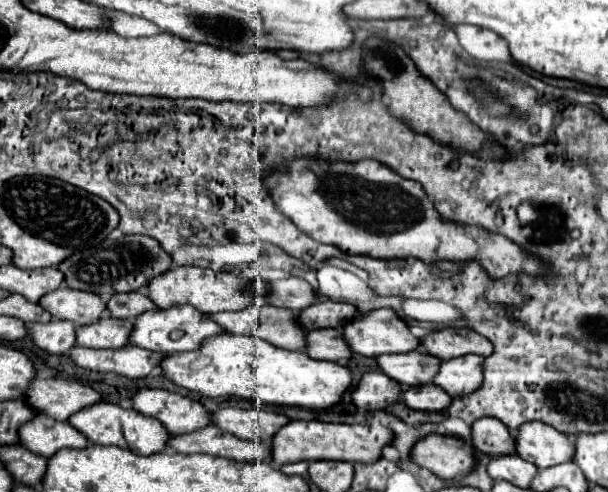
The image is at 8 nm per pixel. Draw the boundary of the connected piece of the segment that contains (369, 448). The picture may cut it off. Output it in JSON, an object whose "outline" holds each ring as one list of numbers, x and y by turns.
{"outline":[[320,419,312,421,290,421,284,425,272,441,272,459,276,463,296,463,296,461,348,461,348,463,376,463,382,449,390,445,394,433,384,425,344,425,344,423,324,423]]}

